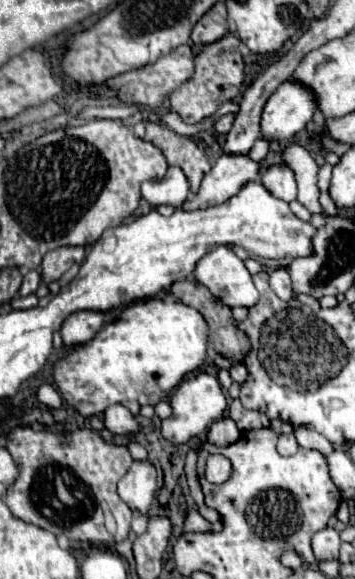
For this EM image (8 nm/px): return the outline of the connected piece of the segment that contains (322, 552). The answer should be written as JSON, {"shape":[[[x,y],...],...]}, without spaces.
{"shape":[[[323,528],[313,534],[311,546],[317,560],[335,560],[339,558],[339,534],[333,528]]]}

